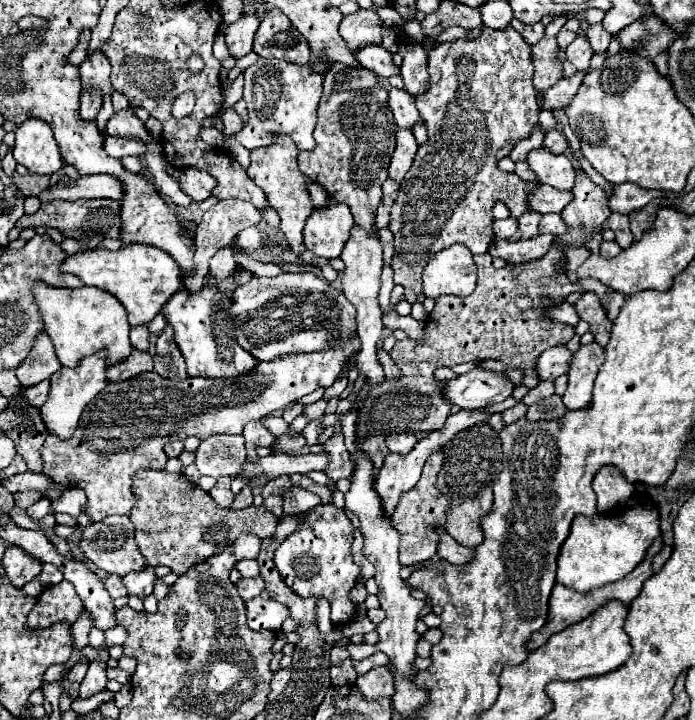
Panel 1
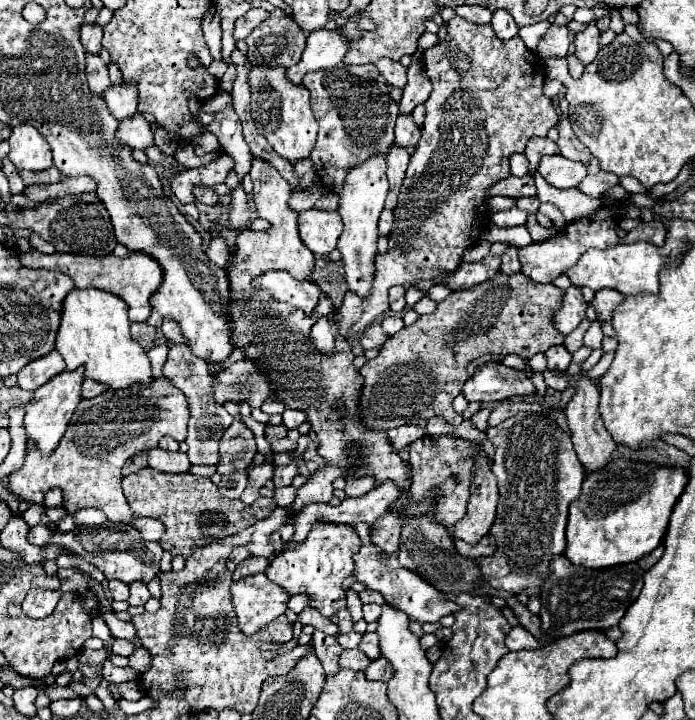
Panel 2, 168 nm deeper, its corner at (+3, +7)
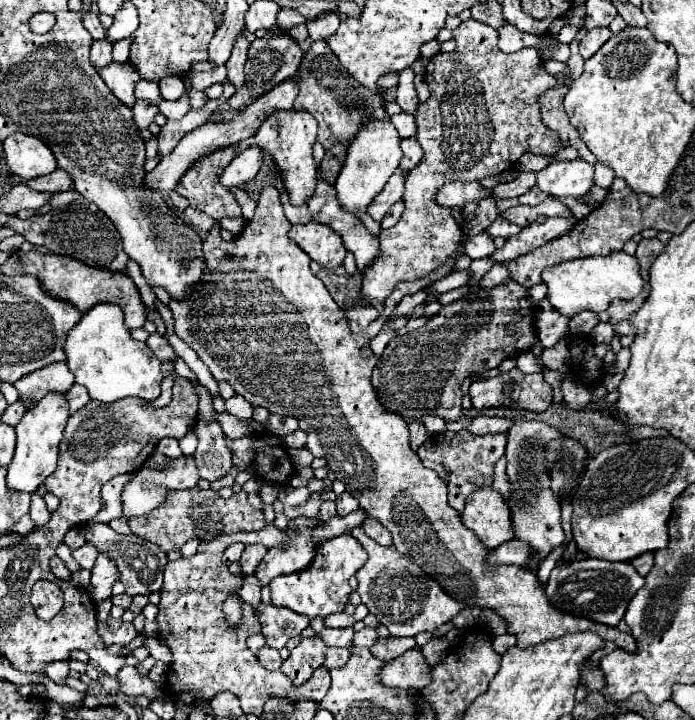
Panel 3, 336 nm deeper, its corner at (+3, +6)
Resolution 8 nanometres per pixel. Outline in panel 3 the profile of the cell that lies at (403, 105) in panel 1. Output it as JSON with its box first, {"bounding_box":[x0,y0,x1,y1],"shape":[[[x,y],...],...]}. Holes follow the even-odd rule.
{"bounding_box":[398,138,424,172],"shape":[[[406,138],[406,140],[402,140],[402,142],[400,142],[400,148],[402,148],[404,156],[402,156],[398,168],[400,168],[402,172],[410,172],[412,168],[416,168],[416,166],[420,164],[420,160],[424,158],[424,152],[422,152],[422,148],[420,148],[420,144],[418,144],[416,138]]]}

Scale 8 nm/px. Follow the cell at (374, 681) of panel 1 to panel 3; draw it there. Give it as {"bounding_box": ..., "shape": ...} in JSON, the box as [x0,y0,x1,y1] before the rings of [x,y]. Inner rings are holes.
{"bounding_box":[380,646,432,690],"shape":[[[416,646],[416,648],[408,650],[406,654],[402,654],[400,658],[394,658],[392,662],[388,662],[382,668],[380,676],[386,686],[422,690],[424,686],[428,686],[432,682],[430,672],[432,672],[432,668],[428,666],[420,646]]]}

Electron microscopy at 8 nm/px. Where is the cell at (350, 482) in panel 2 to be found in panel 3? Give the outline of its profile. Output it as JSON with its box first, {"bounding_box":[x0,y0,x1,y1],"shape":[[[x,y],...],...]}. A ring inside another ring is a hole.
{"bounding_box":[336,492,358,516],"shape":[[[344,492],[344,496],[340,496],[340,498],[336,500],[336,508],[338,508],[338,514],[340,514],[340,516],[346,516],[346,514],[358,510],[358,500],[352,498],[350,492]]]}

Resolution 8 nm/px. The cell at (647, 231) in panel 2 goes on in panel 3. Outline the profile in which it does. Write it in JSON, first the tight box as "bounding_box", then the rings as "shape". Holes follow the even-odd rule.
{"bounding_box":[636,238,664,282],"shape":[[[652,238],[652,240],[642,240],[638,244],[638,250],[636,250],[636,258],[640,262],[640,276],[648,282],[648,268],[650,264],[656,260],[656,256],[664,250],[664,244],[658,240],[658,238]]]}

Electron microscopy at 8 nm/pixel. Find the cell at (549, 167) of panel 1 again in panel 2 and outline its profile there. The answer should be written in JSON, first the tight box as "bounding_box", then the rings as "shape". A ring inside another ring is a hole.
{"bounding_box":[538,155,586,189],"shape":[[[562,155],[542,157],[538,171],[546,179],[546,183],[550,183],[552,187],[558,187],[558,189],[576,187],[580,183],[580,179],[586,177],[586,167],[582,163],[570,161]]]}

